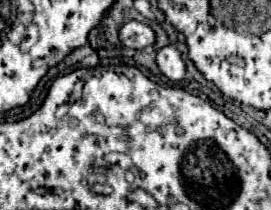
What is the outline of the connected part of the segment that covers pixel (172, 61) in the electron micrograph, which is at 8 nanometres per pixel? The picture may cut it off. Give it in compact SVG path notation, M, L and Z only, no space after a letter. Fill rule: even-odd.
M166 45L156 51L156 65L160 73L172 81L182 81L186 75L186 65L182 61L182 55L174 45Z

